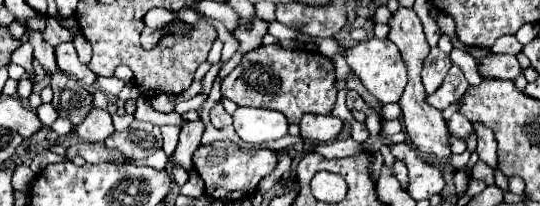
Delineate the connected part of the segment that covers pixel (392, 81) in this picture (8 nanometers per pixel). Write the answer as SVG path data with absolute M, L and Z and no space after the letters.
M274 20L268 22L268 33L277 38L278 40L299 40L300 42L313 42L319 44L319 52L329 56L329 58L335 58L335 56L343 56L347 60L347 64L351 66L351 70L359 76L359 80L363 82L363 86L381 102L381 104L389 104L389 102L399 102L401 98L401 90L405 88L405 78L407 78L407 70L405 70L405 64L401 60L401 54L397 50L397 46L389 40L389 38L371 38L371 40L363 40L351 48L345 48L341 46L335 38L319 38L307 36L301 34L292 28L289 28L278 21Z

